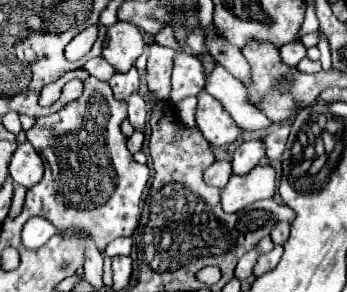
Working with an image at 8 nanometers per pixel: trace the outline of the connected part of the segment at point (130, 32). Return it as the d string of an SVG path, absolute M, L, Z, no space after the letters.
M116 22L108 28L102 56L114 66L116 72L128 72L144 50L142 32L128 22Z

